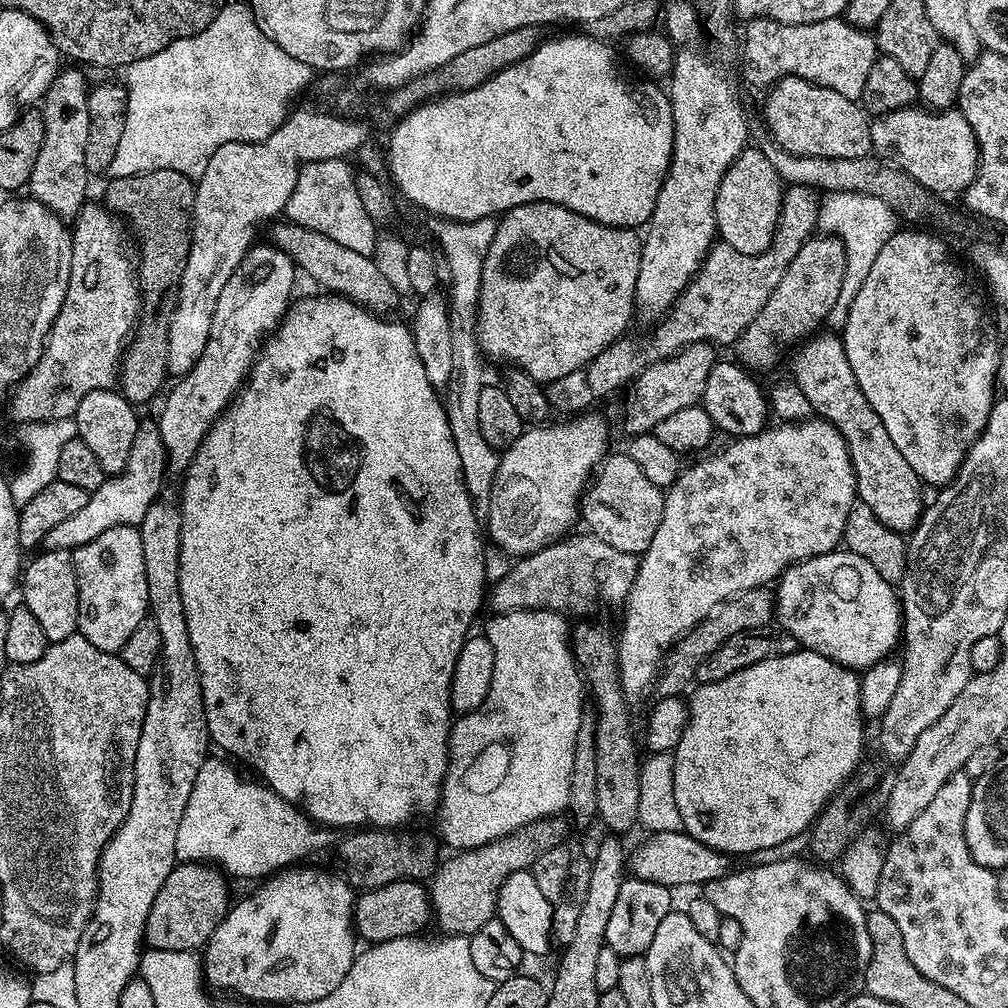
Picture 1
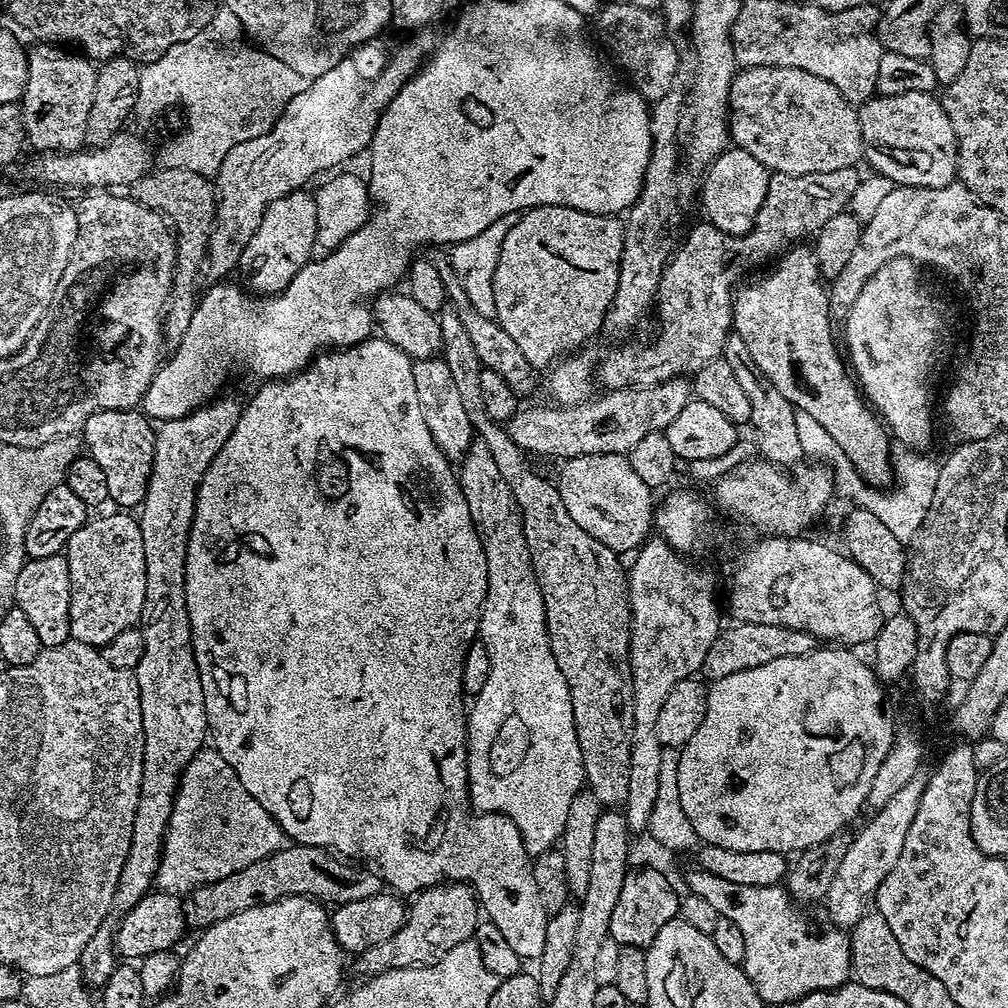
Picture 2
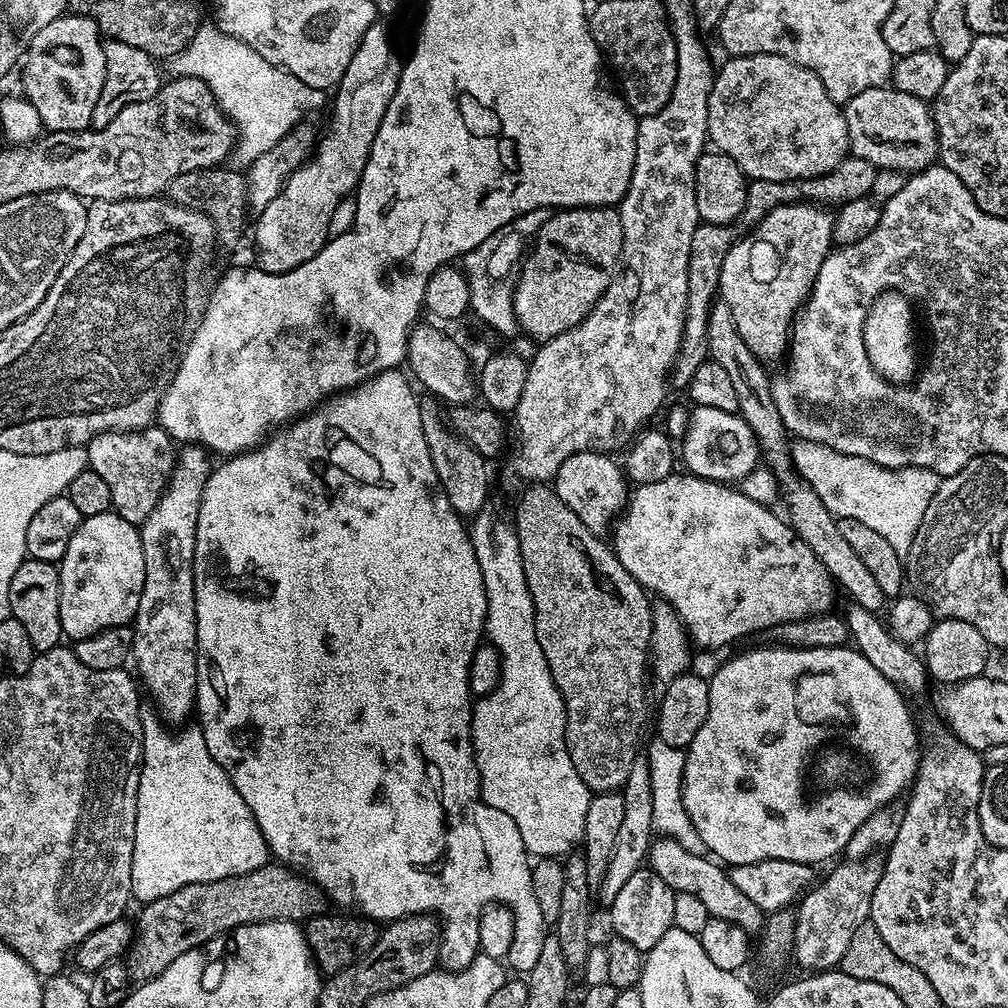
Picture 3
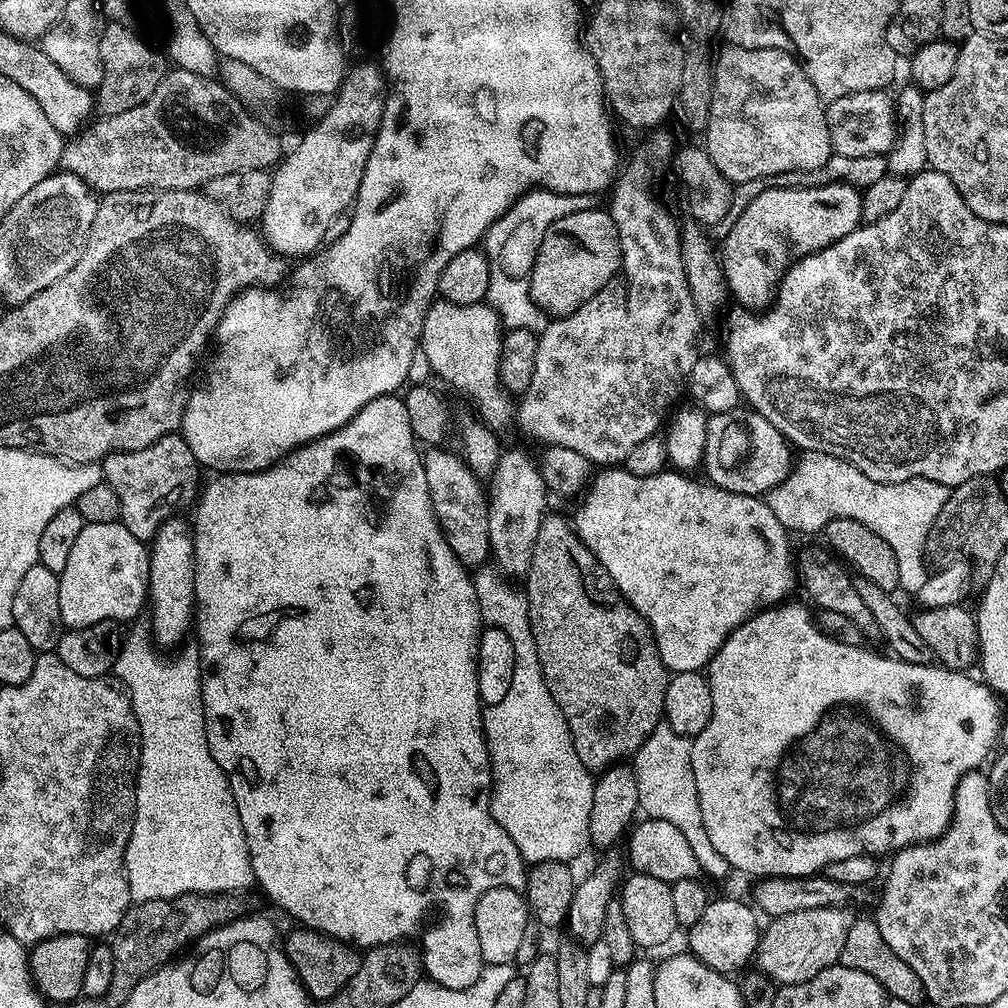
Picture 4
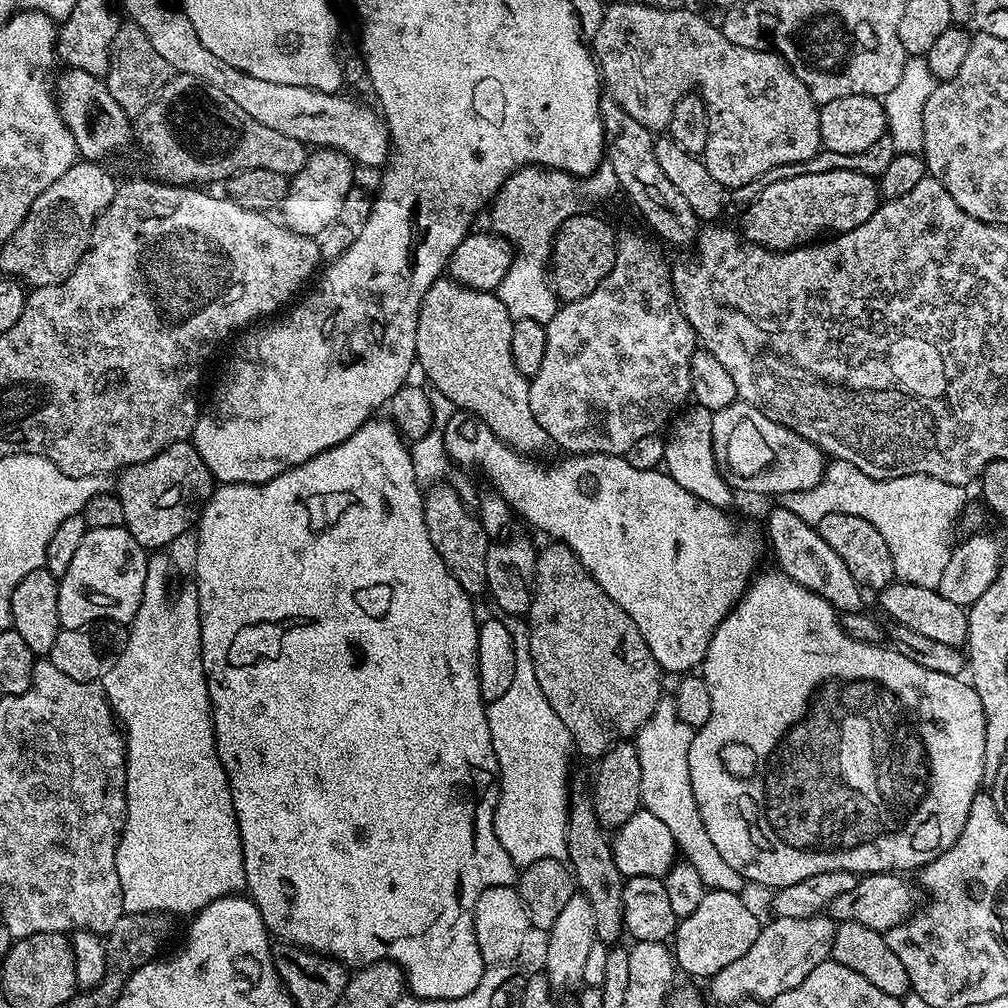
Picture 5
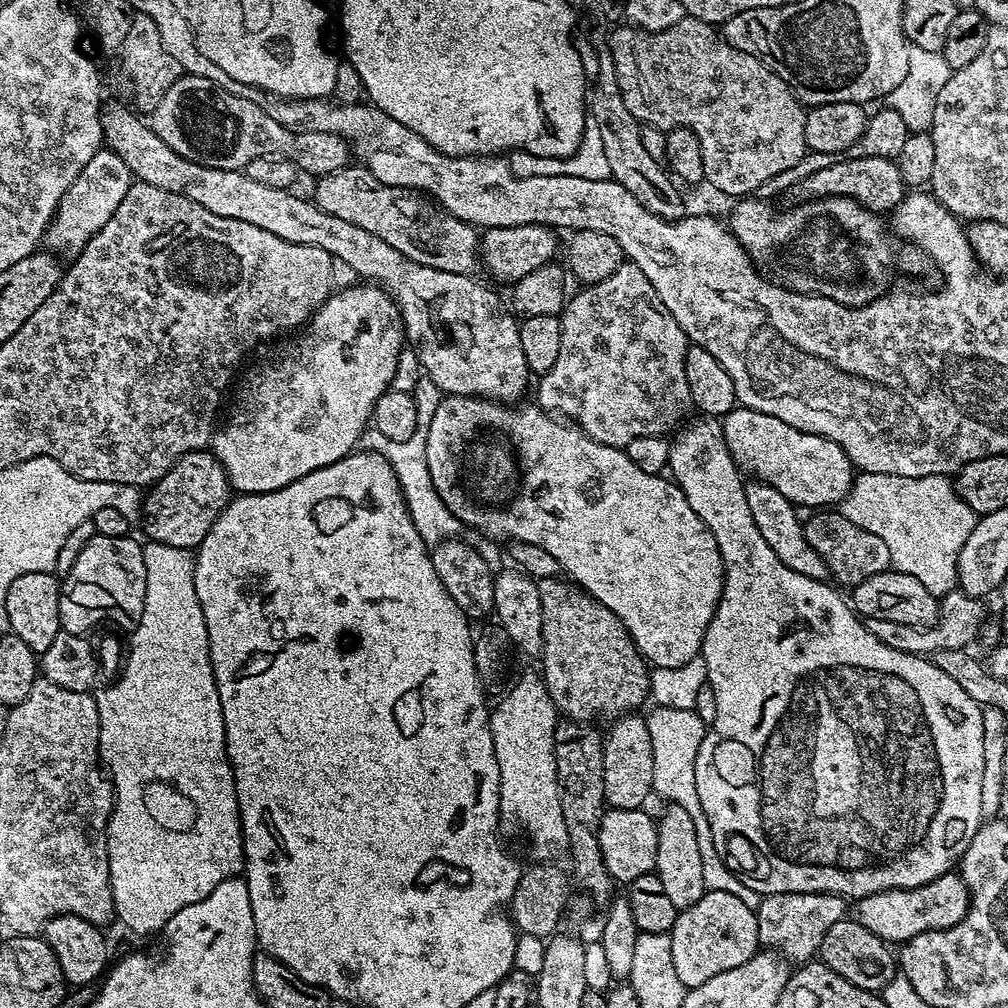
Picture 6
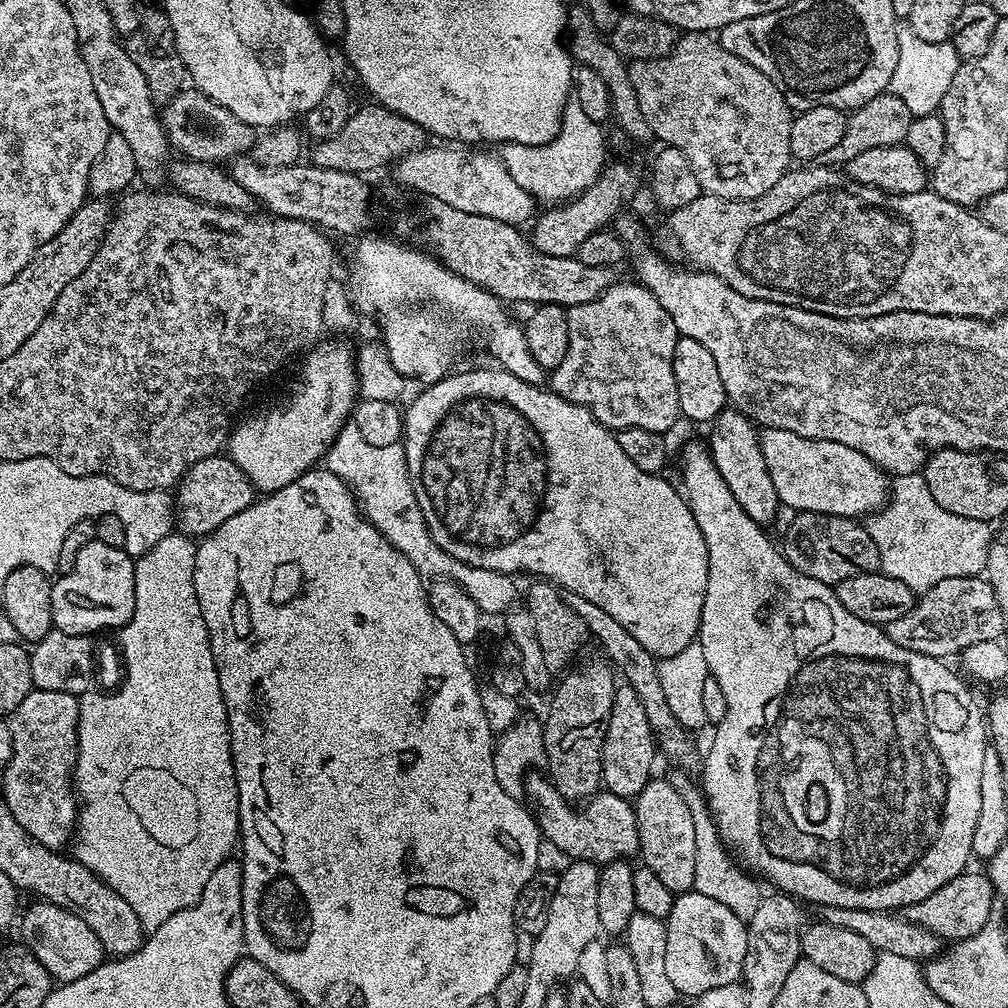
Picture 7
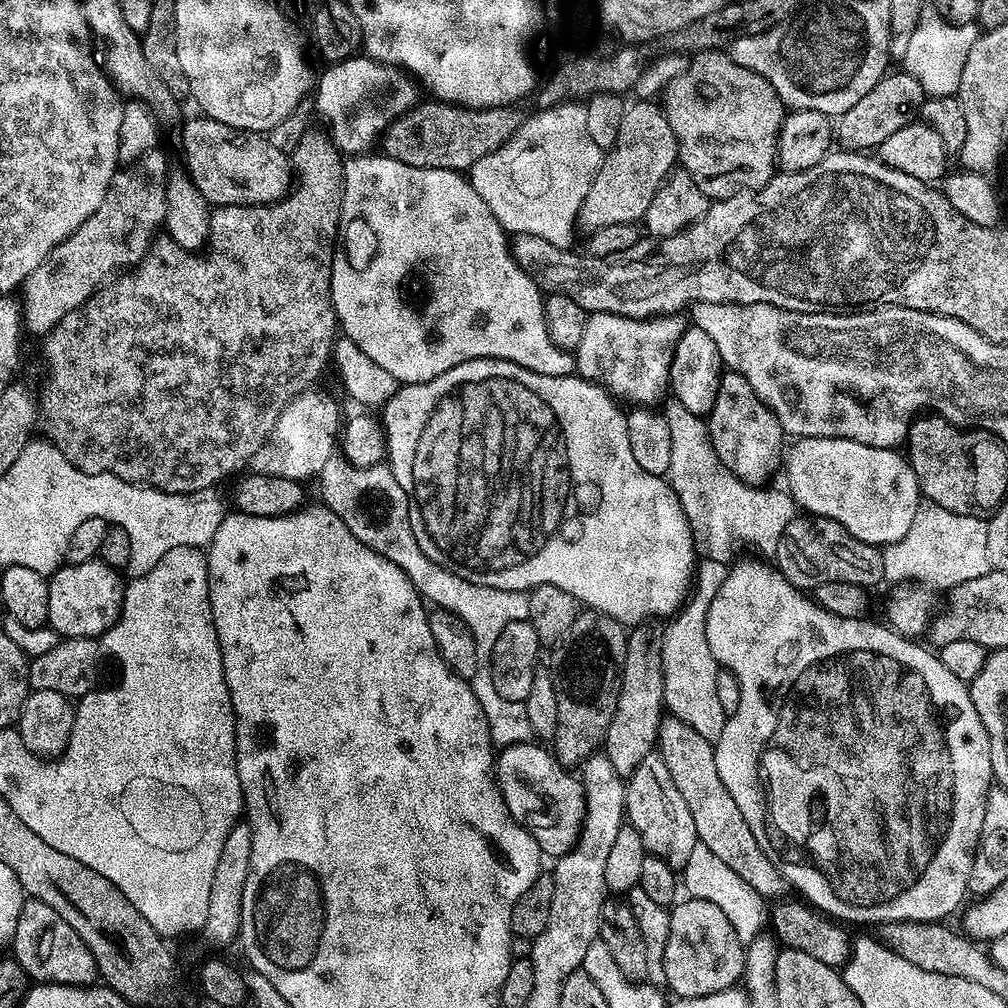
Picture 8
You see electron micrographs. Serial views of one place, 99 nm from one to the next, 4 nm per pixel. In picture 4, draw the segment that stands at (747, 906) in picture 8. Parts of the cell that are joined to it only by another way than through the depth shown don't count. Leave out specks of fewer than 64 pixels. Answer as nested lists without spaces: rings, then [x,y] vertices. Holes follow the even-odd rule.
[[[661,722],[636,752],[634,771],[638,782],[639,811],[644,812],[649,820],[665,820],[678,826],[690,850],[694,850],[694,858],[698,858],[700,871],[705,877],[729,875],[726,858],[714,850],[714,842],[710,842],[710,834],[706,834],[706,826],[702,822],[698,790],[692,773],[692,740],[679,736],[669,724]]]

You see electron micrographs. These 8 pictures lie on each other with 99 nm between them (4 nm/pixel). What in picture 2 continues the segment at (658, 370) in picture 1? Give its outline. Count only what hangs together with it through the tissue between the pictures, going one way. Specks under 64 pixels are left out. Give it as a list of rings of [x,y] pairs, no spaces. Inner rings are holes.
[[[676,377],[653,388],[611,389],[603,393],[604,396],[581,404],[521,409],[507,421],[504,429],[519,448],[532,456],[540,454],[569,460],[600,453],[627,455],[646,435],[667,429],[682,414],[693,392],[687,377]]]

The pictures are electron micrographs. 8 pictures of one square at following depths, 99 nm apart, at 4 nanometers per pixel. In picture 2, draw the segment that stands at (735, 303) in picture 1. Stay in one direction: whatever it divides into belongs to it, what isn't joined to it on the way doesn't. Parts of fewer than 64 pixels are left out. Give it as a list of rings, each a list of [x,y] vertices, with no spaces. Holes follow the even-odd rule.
[[[859,167],[830,170],[822,174],[771,173],[766,198],[756,222],[747,236],[731,236],[712,223],[701,222],[678,247],[664,277],[654,305],[664,329],[653,344],[624,344],[597,363],[594,376],[601,389],[653,388],[676,377],[691,377],[706,362],[724,355],[724,347],[733,331],[732,310],[736,279],[744,268],[775,261],[789,248],[809,236],[815,237],[839,212],[845,211],[862,179]]]

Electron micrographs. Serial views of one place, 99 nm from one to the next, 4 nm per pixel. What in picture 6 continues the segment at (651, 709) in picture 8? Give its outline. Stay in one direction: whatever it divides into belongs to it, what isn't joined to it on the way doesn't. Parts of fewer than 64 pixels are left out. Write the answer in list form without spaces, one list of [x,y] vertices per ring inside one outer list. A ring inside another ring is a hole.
[[[640,714],[617,716],[615,720],[611,721],[609,728],[612,729],[604,736],[604,757],[602,758],[605,805],[608,808],[621,808],[622,810],[644,808],[647,805],[648,796],[653,795],[652,782],[654,780],[654,752],[647,719]]]

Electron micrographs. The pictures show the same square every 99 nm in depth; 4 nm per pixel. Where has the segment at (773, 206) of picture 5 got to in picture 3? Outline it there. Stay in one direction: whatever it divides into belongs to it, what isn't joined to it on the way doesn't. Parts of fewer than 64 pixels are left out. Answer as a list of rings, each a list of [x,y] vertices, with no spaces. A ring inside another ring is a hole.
[[[783,204],[759,221],[748,235],[752,238],[739,237],[727,251],[719,272],[718,294],[730,309],[742,342],[761,362],[781,359],[787,353],[791,321],[804,307],[822,262],[833,251],[833,219],[833,213],[818,204]]]

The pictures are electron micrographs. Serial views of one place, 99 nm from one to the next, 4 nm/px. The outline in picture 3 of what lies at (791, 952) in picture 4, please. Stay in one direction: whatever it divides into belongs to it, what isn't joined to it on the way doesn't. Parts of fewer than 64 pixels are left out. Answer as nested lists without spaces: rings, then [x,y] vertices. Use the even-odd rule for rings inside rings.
[[[873,854],[862,860],[845,859],[828,877],[808,889],[795,909],[796,926],[792,930],[792,952],[794,960],[804,970],[832,970],[839,965],[842,954],[846,954],[846,946],[850,946],[850,937],[854,930],[869,919],[868,911],[874,894],[874,886],[878,886],[878,878],[882,878],[884,856]]]

